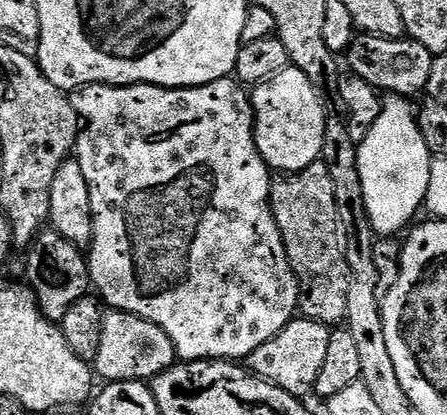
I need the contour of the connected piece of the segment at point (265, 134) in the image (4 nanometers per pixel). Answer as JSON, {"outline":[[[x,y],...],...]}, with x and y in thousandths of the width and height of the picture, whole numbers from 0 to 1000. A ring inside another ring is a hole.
{"outline":[[[649,159],[609,183],[604,193],[573,205],[562,222],[562,248],[566,330],[579,371],[604,407],[644,419],[678,410],[718,383],[729,272],[716,227],[676,169]]]}

